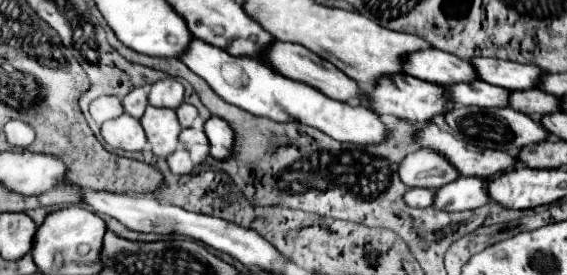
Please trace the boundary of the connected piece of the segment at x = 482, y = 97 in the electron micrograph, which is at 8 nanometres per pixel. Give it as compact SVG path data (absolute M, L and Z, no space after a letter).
M481 80L473 82L459 82L455 86L447 86L449 100L457 106L481 106L481 108L493 108L493 106L507 106L509 90L491 86Z

